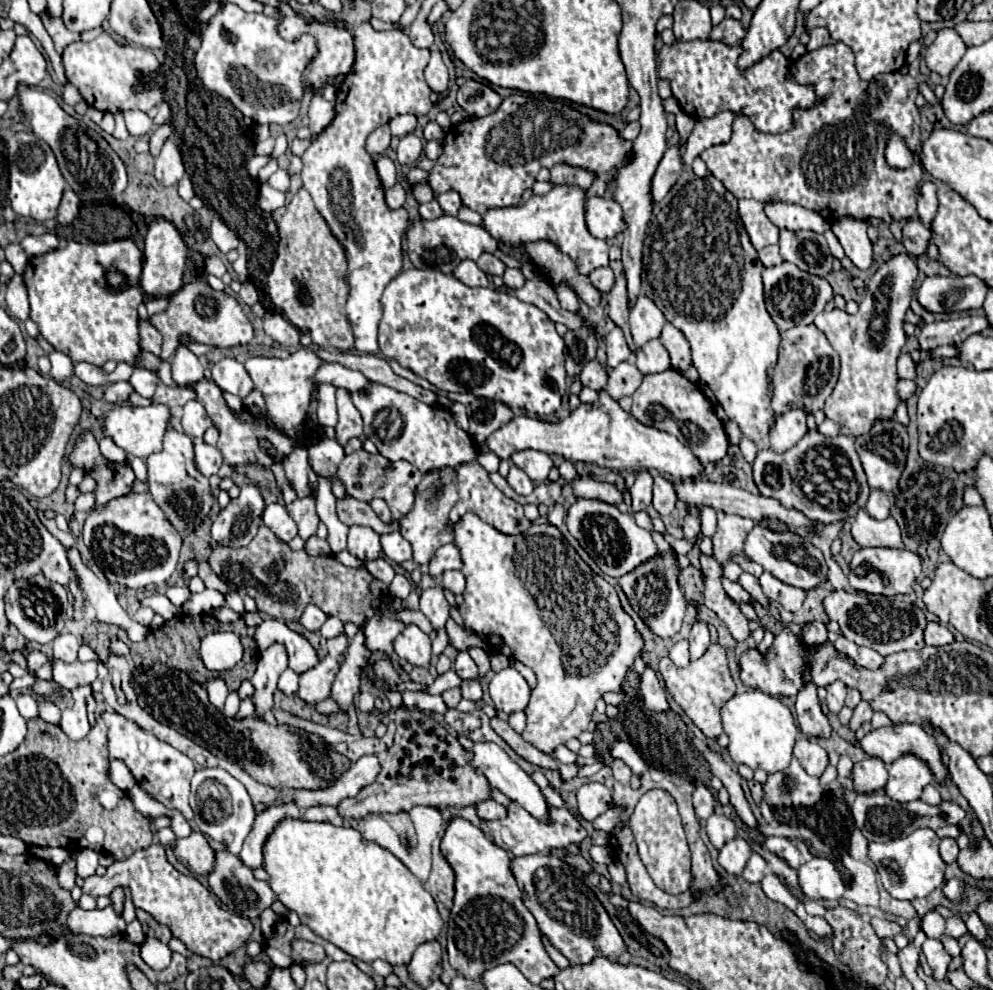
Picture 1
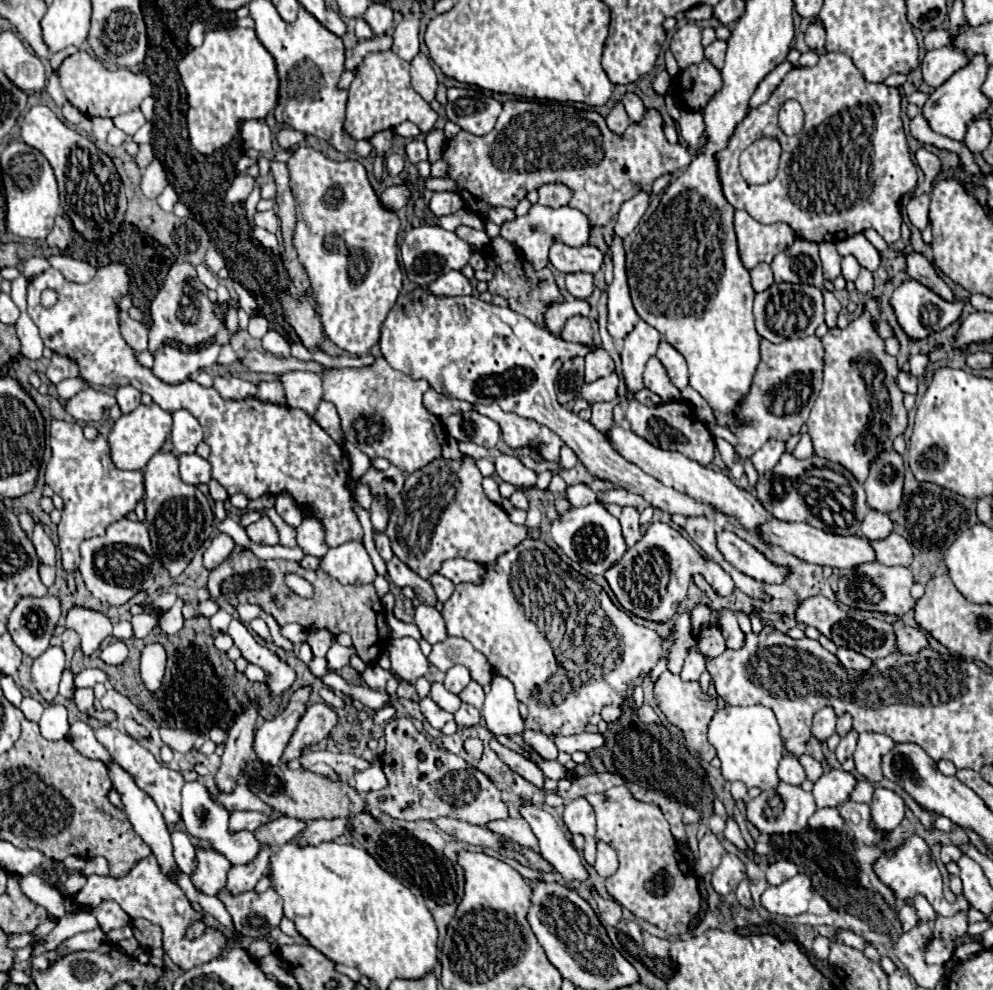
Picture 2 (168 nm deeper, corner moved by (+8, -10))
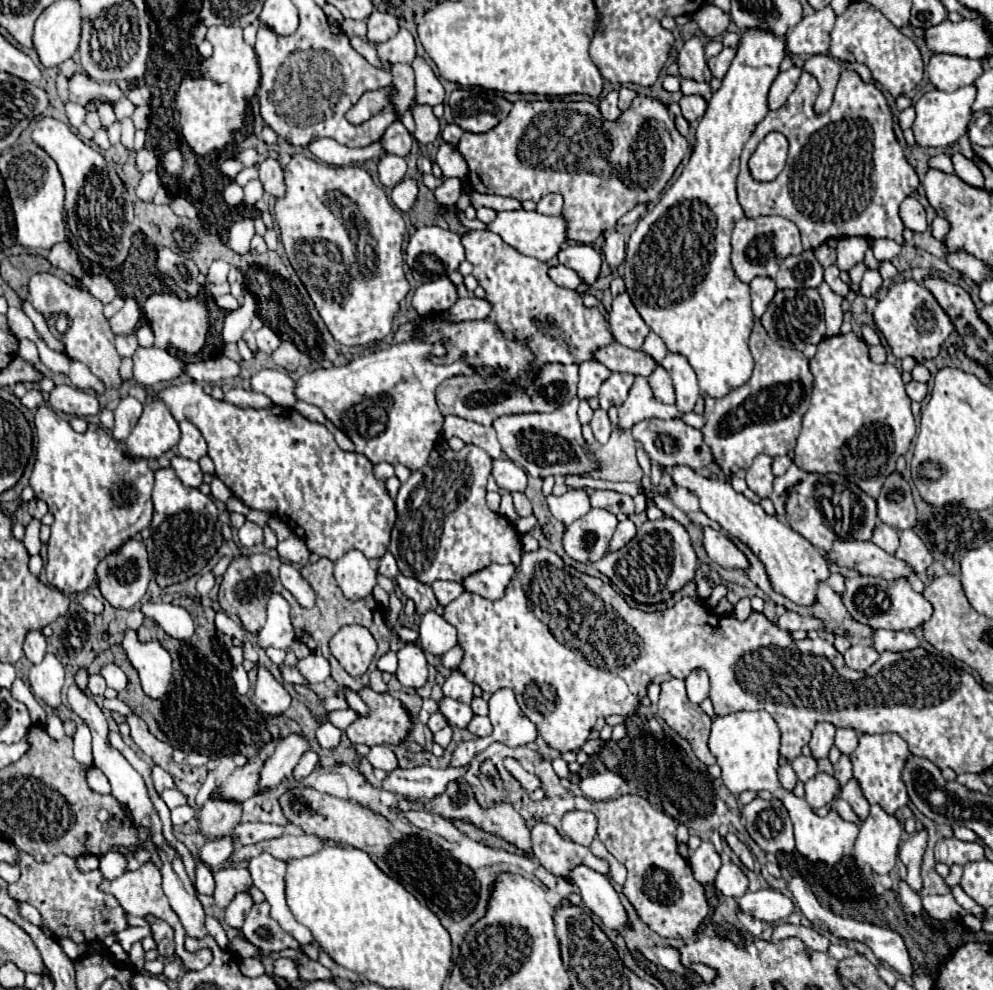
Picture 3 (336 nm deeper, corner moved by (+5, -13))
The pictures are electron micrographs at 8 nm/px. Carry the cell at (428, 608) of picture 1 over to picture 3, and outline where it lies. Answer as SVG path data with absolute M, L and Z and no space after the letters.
M429 611L421 617L419 639L423 651L433 655L443 655L457 645L457 629L435 611Z

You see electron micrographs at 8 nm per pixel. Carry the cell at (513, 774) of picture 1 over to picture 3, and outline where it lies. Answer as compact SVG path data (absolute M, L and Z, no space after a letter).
M579 865L571 871L571 883L579 887L583 903L603 921L605 927L617 933L623 933L625 929L631 927L627 911L621 905L617 891L613 889L611 881L605 875L585 865Z

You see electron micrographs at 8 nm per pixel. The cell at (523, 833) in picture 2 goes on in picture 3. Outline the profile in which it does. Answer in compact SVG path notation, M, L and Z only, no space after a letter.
M537 823L531 829L531 843L539 863L557 877L567 877L571 867L577 867L577 865L585 865L601 875L607 875L609 871L609 865L603 859L595 857L589 851L589 847L563 839L550 824Z

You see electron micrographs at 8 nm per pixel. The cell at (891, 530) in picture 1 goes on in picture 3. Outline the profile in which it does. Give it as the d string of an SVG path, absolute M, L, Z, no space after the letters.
M907 529L907 531L901 533L901 545L899 545L895 557L903 559L905 563L909 563L915 573L925 571L933 563L933 555L929 553L927 545L911 529Z

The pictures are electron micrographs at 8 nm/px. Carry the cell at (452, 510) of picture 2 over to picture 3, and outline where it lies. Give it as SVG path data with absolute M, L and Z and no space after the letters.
M465 445L461 451L447 449L435 467L425 465L411 473L395 497L397 523L389 545L403 575L415 577L425 585L437 579L463 583L467 575L491 563L519 565L523 547L517 529L485 503L489 473L491 457L475 445Z

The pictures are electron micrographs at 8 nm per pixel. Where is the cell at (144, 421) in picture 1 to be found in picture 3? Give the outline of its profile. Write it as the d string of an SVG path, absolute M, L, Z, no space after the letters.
M157 399L151 403L145 403L143 415L139 417L135 429L127 437L125 445L131 457L147 457L157 459L165 451L173 449L179 443L181 431L173 415L169 413L167 405Z

